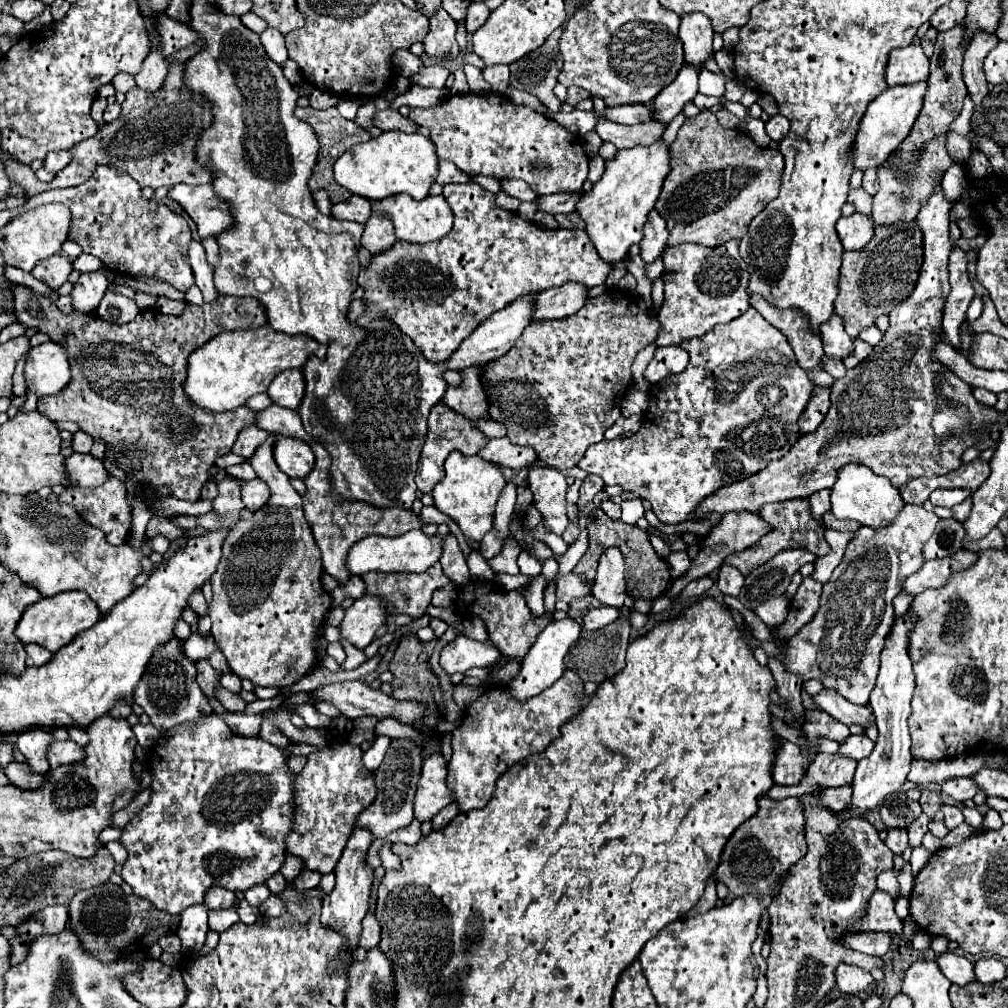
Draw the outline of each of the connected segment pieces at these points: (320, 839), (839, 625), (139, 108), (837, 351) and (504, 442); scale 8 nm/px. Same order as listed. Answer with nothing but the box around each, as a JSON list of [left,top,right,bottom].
[[286,737,376,875],[762,505,940,705],[2,63,214,195],[820,313,854,359],[478,437,538,471]]

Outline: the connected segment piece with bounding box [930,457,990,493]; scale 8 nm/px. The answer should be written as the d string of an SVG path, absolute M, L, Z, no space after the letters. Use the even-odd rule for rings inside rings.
M976 457L970 463L960 465L958 469L950 471L948 475L942 475L942 479L936 479L936 477L930 479L930 489L958 487L958 489L968 489L974 493L988 479L988 475L990 475L990 465Z

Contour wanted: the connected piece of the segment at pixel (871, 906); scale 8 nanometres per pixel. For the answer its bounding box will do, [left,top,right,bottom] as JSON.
[852,889,910,947]

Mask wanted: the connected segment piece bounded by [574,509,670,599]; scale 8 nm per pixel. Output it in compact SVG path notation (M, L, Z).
M596 509L588 515L588 551L574 567L574 573L586 575L590 581L596 575L598 559L602 551L608 547L618 547L626 561L626 583L628 583L628 595L634 599L656 599L670 587L670 567L668 563L658 557L654 547L650 545L650 537L646 531L642 531L636 525L626 525L624 521L612 521L602 509Z

